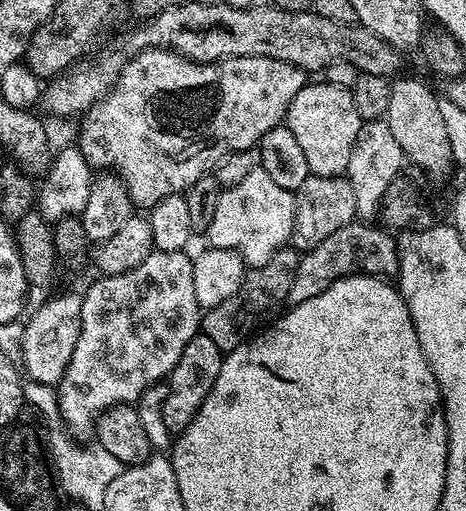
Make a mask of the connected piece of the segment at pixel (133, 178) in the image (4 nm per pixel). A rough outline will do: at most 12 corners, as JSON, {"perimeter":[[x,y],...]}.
{"perimeter":[[143,49],[78,148],[149,211],[283,124],[303,70]]}

